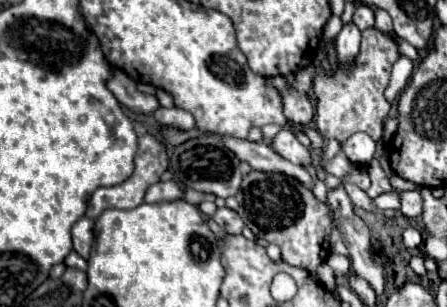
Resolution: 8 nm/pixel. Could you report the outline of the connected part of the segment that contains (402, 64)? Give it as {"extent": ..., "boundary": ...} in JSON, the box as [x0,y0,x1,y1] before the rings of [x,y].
{"extent":[386,56,414,102],"boundary":[[[400,56],[398,62],[394,64],[394,68],[392,68],[392,78],[390,78],[390,86],[388,86],[388,90],[386,90],[386,98],[388,98],[390,102],[394,102],[394,100],[396,100],[396,94],[406,86],[406,82],[408,82],[408,78],[410,78],[410,74],[412,74],[412,68],[414,68],[414,64],[412,64],[412,60],[406,58],[406,56]]]}

